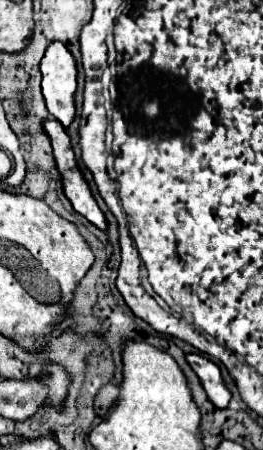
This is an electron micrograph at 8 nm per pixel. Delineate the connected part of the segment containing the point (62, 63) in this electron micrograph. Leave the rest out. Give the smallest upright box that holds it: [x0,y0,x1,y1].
[43,42,77,128]

